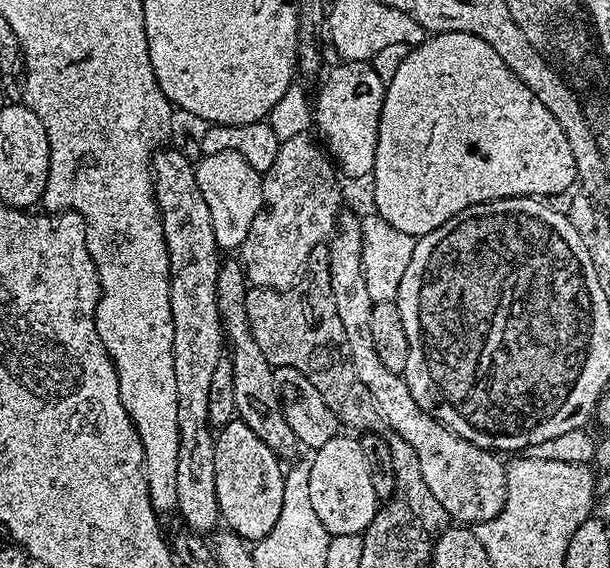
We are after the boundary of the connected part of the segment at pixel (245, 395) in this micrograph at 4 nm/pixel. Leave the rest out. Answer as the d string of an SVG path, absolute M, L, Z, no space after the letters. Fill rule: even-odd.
M222 259L221 269L217 275L217 306L221 315L221 330L225 333L227 341L227 359L233 367L237 416L244 424L251 426L251 430L255 430L255 434L259 434L263 442L267 442L269 449L278 458L286 458L285 456L295 455L299 451L299 445L295 430L291 430L287 418L283 416L283 406L273 377L274 367L267 362L263 350L259 350L259 342L255 342L249 329L245 305L246 291L245 269L242 268L240 259Z

